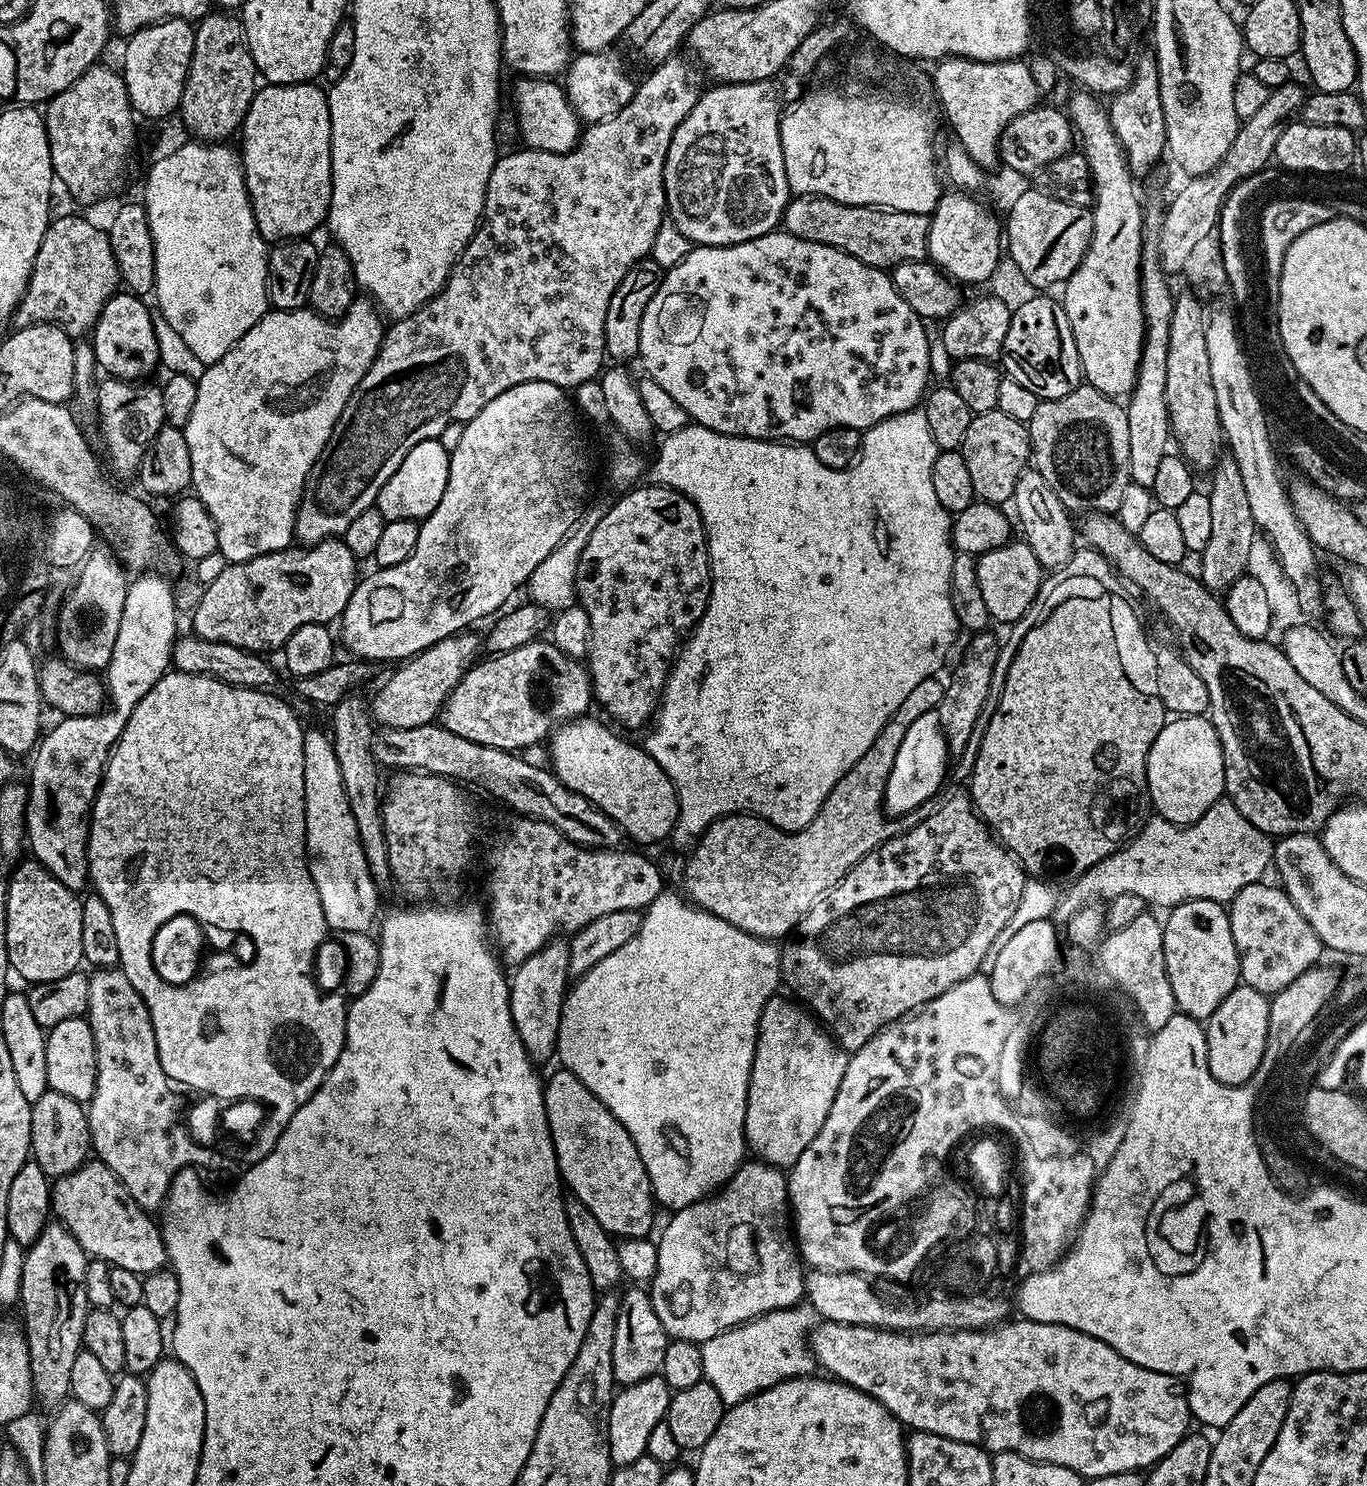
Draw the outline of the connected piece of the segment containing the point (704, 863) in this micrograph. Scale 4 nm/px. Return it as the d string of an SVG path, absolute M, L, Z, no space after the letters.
M936 678L923 680L918 682L918 686L914 686L914 690L910 690L910 695L902 701L902 706L898 706L898 710L894 710L894 714L888 719L886 726L870 746L870 750L866 750L866 754L862 754L862 758L858 758L858 762L854 762L854 766L846 770L846 774L842 774L834 790L830 790L826 802L822 802L816 817L805 828L800 828L796 832L783 832L769 820L751 814L733 814L714 820L687 853L688 861L684 864L684 892L696 903L693 905L730 922L730 926L738 926L738 930L746 930L746 934L751 936L760 936L764 940L772 940L777 938L776 936L787 937L799 924L800 919L857 862L866 858L866 854L874 851L884 840L900 836L940 810L945 797L937 794L899 818L889 818L882 811L887 776L890 774L891 766L894 765L898 746L901 745L906 730L922 714L938 708L945 687L938 681Z

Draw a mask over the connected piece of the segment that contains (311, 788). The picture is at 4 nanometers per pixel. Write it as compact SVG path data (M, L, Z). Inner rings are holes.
M311 730L305 731L302 754L304 755L304 801L306 802L306 842L304 843L304 851L308 854L308 869L314 878L314 886L318 886L318 898L322 898L322 914L333 933L368 932L371 929L371 924L373 923L373 927L378 920L378 912L376 916L378 889L372 881L370 866L366 866L366 854L362 854L362 842L358 838L358 822L354 822L354 814L350 814L350 802L346 802L346 790L342 786L342 773L338 770L338 758L334 758L331 739L324 738L324 740L320 740L318 733L311 732Z

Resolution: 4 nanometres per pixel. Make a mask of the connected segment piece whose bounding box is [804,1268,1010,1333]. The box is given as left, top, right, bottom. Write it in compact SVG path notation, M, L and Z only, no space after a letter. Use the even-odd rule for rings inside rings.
M821 1268L809 1271L804 1277L804 1295L814 1306L820 1320L842 1322L854 1326L888 1328L891 1332L946 1332L949 1330L983 1330L1007 1321L1010 1309L993 1298L959 1301L955 1304L924 1304L924 1307L892 1308L893 1300L872 1289L873 1281L858 1272L831 1272Z

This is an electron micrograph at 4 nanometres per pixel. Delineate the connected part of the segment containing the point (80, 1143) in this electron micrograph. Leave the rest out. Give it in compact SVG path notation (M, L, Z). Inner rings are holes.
M49 1090L38 1098L38 1102L32 1105L32 1121L30 1122L30 1149L31 1159L42 1168L49 1178L67 1176L72 1171L78 1170L89 1159L92 1139L88 1129L88 1113L85 1105L80 1104L74 1098L66 1098L66 1094L58 1094Z

